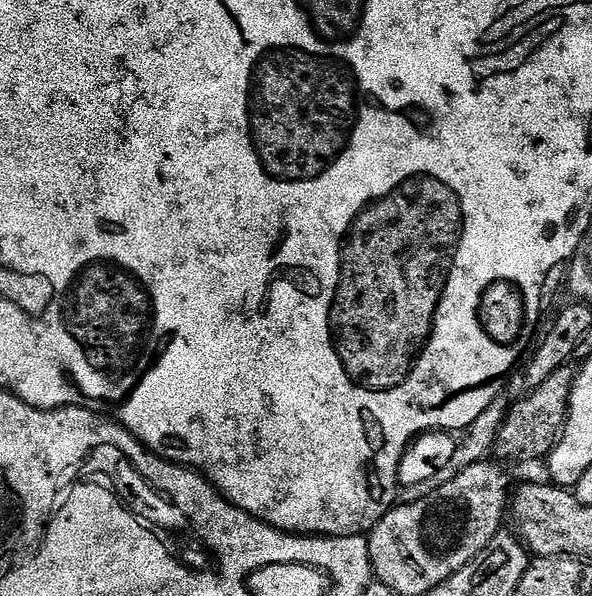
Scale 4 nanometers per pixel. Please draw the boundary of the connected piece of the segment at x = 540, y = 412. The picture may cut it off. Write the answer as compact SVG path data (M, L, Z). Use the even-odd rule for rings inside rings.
M570 364L560 367L556 373L548 376L548 380L544 380L544 384L540 384L540 388L519 397L518 403L507 412L506 419L498 430L498 443L494 446L495 452L499 454L497 457L503 463L534 462L537 458L545 459L554 449L570 409L570 393L576 377L575 367L572 367L573 365Z

